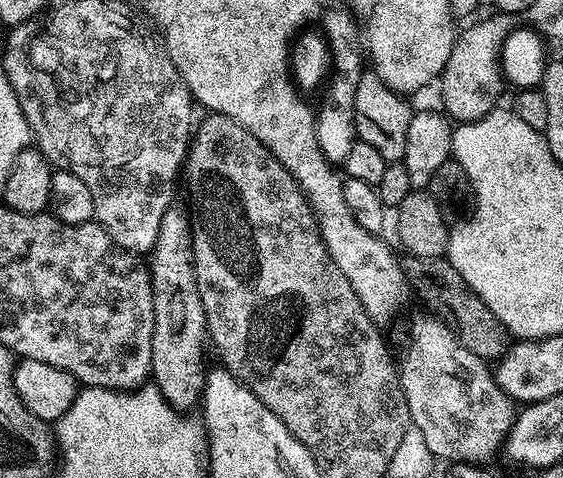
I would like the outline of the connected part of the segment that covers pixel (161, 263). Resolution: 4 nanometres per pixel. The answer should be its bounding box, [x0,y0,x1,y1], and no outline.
[150,205,209,413]

